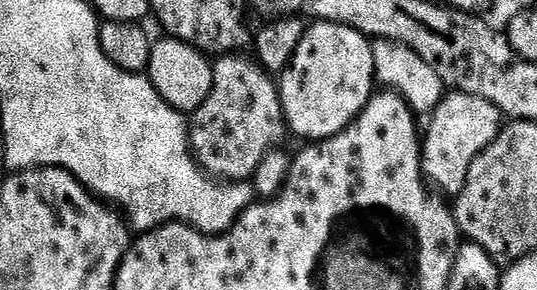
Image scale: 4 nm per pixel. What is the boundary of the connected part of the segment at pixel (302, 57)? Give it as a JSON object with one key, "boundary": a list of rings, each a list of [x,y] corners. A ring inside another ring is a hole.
{"boundary":[[[314,22],[307,27],[304,38],[300,42],[300,47],[296,49],[296,54],[292,58],[292,62],[287,66],[285,72],[281,73],[280,83],[278,84],[278,96],[282,99],[282,114],[286,117],[287,129],[289,129],[293,135],[295,132],[296,135],[303,136],[306,142],[327,140],[329,136],[337,136],[338,133],[343,132],[345,128],[361,114],[362,108],[368,103],[375,91],[374,49],[371,41],[363,36],[361,32],[357,32],[354,28],[349,28],[343,24],[328,24],[325,22]]]}

